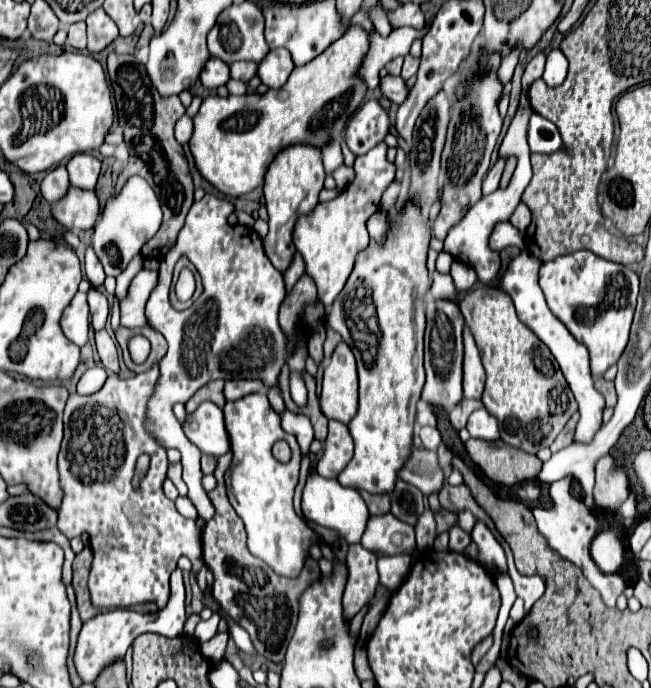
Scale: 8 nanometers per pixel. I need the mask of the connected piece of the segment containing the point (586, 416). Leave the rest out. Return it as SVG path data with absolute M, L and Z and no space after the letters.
M526 250L520 252L520 256L516 256L508 270L504 272L502 280L500 280L500 288L504 292L508 292L514 300L514 306L516 306L516 312L518 312L518 318L550 348L552 356L556 358L556 362L560 364L562 368L562 374L578 402L578 412L580 412L580 420L578 420L578 428L576 428L576 442L588 442L596 432L598 428L602 426L602 410L604 410L604 398L602 394L594 388L594 382L592 382L592 376L590 376L590 362L588 362L588 348L578 342L570 332L568 328L564 328L564 324L560 324L560 320L554 320L548 304L546 304L546 298L544 298L544 292L538 284L538 268L540 268L540 260L530 256Z

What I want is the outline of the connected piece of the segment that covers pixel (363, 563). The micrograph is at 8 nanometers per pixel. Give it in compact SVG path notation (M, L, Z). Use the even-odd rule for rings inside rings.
M360 544L350 546L348 558L346 558L350 576L344 592L344 614L346 618L354 618L360 608L370 602L376 594L376 588L380 584L378 580L378 570L376 570L376 556L372 556L368 550L364 550Z

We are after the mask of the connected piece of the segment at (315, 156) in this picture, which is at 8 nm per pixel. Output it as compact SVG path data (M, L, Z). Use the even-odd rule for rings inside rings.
M292 144L280 150L268 166L268 172L264 176L264 196L270 216L270 232L262 242L266 256L280 272L284 272L290 266L290 260L296 252L292 244L292 224L296 222L296 216L312 212L312 208L318 204L318 194L324 188L324 176L326 172L322 166L320 150L316 150L310 144Z

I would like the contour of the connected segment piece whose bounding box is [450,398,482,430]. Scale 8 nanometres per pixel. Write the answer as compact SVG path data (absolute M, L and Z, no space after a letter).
M462 398L452 410L450 410L450 422L456 430L464 428L466 426L466 420L470 416L472 410L476 408L482 408L482 400L468 400L468 398Z

